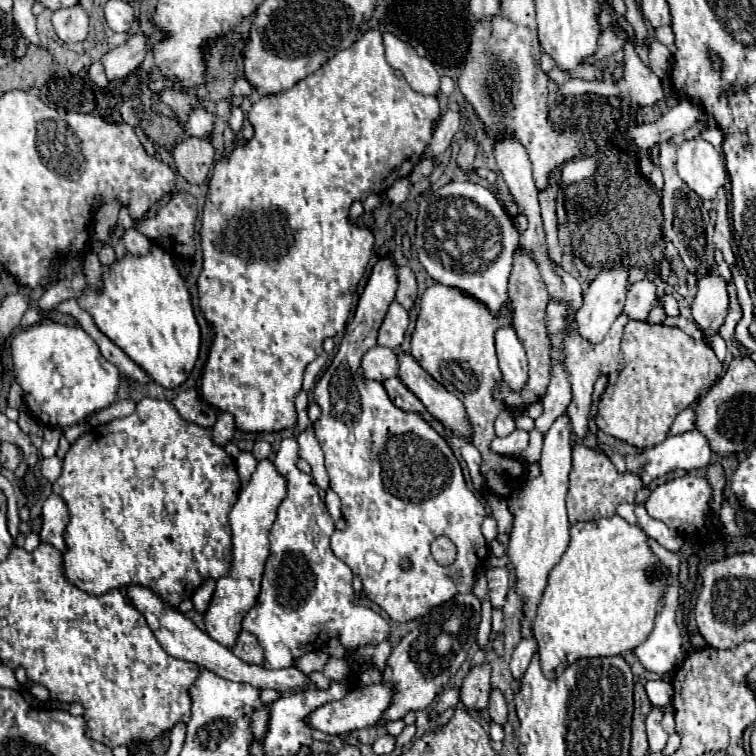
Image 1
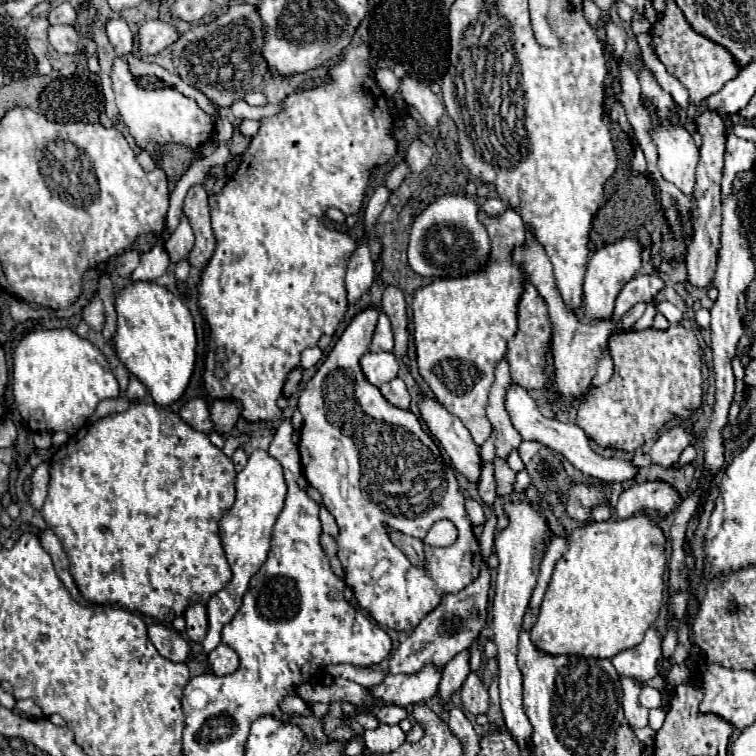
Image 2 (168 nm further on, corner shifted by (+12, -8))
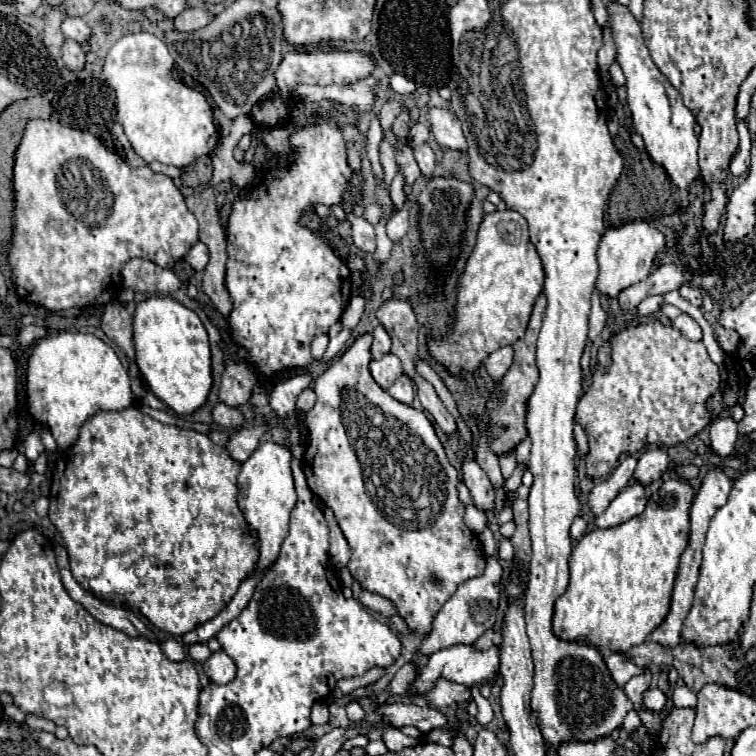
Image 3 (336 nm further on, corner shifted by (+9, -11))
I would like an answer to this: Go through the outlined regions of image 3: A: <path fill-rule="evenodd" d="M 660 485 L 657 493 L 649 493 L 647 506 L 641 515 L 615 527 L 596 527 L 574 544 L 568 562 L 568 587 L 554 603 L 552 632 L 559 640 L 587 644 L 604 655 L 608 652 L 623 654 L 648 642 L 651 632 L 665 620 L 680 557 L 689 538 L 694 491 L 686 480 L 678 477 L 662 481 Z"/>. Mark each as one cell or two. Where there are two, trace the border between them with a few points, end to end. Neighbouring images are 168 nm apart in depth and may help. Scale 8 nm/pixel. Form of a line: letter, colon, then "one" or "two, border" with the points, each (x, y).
A: one

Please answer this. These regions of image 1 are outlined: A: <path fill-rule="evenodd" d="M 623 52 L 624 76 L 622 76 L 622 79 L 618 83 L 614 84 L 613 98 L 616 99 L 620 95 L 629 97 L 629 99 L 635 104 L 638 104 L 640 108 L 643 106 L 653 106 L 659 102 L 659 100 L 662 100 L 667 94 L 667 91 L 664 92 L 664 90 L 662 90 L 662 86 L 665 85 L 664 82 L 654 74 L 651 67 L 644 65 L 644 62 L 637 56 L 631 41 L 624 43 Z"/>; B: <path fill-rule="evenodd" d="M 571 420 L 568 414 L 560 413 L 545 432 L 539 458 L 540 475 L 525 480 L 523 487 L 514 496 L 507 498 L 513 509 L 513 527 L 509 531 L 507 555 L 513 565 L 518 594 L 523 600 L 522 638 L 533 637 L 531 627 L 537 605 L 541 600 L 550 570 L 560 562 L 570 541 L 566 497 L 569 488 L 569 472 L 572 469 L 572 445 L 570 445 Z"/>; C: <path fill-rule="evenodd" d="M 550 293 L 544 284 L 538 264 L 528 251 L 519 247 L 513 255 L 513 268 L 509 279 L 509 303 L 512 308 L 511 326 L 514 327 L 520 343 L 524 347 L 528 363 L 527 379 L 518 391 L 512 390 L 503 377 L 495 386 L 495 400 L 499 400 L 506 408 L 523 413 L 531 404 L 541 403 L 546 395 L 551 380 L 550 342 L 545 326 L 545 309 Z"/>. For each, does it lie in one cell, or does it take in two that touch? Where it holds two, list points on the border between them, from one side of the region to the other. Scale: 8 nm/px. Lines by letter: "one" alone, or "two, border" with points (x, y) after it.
A: one
B: one
C: one

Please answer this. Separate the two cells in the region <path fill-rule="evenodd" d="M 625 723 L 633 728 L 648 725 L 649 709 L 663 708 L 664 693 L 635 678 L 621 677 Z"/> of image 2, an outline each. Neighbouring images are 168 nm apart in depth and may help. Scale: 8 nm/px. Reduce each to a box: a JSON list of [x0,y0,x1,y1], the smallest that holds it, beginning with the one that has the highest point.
[[621,677,649,728],[639,683,665,709]]

